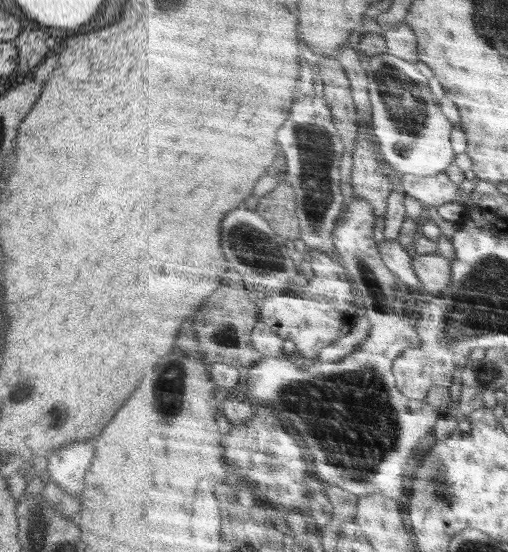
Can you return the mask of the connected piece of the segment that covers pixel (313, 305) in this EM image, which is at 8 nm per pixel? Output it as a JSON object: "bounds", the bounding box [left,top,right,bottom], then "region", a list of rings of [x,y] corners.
{"bounds":[244,248,358,363],"region":[[[309,248],[307,253],[307,259],[310,260],[311,264],[313,265],[313,271],[315,272],[316,277],[314,279],[308,281],[304,274],[300,274],[298,272],[298,281],[294,280],[294,284],[290,284],[290,288],[286,288],[287,292],[266,292],[266,288],[250,288],[250,280],[246,282],[246,278],[244,278],[244,284],[246,284],[246,288],[248,288],[248,292],[250,292],[250,300],[258,300],[258,304],[262,304],[262,320],[274,331],[281,334],[285,339],[293,340],[298,347],[297,350],[297,358],[302,358],[302,361],[305,363],[309,363],[312,358],[318,358],[320,352],[326,348],[326,346],[330,346],[330,344],[334,344],[336,340],[340,340],[340,338],[344,338],[358,324],[358,306],[356,306],[356,286],[354,286],[354,281],[351,278],[346,278],[347,268],[344,264],[340,264],[340,262],[336,260],[332,260],[328,256],[327,252],[322,252],[322,250],[314,250]]]}

